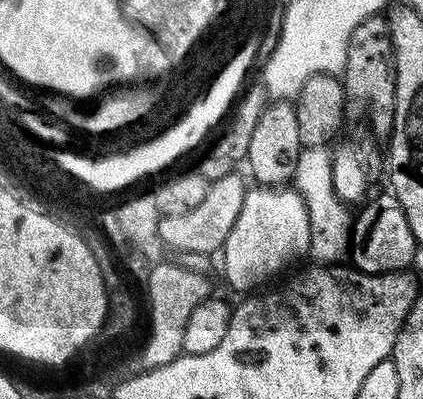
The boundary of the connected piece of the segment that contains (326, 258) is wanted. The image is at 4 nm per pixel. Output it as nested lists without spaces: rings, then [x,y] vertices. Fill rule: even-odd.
[[[305,148],[299,154],[298,164],[293,176],[294,186],[307,206],[310,218],[311,246],[309,253],[322,264],[341,263],[347,257],[351,247],[352,212],[347,203],[338,199],[333,189],[333,153],[327,148]]]

